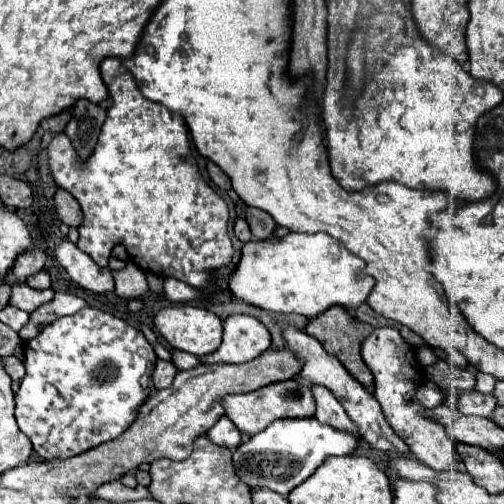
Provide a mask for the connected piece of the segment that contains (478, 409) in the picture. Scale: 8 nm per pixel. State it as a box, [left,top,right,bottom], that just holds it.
[458,391,496,417]

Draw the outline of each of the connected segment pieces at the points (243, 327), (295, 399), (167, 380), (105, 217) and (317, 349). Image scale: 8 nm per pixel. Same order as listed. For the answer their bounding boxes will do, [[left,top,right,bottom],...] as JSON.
[[200,315,270,363],[224,381,314,435],[152,361,178,389],[48,57,234,287],[284,327,410,455]]

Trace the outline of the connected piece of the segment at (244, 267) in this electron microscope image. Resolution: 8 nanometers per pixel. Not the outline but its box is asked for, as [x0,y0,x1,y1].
[228,233,374,317]

